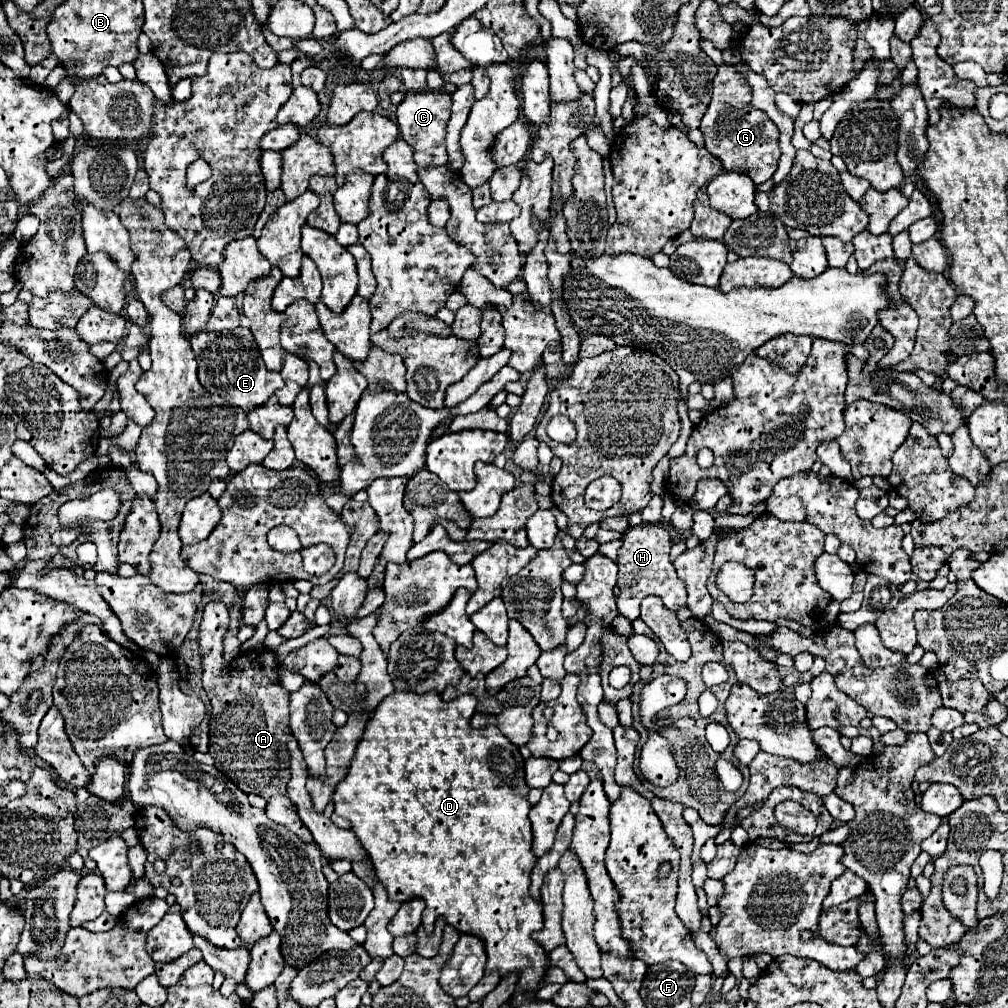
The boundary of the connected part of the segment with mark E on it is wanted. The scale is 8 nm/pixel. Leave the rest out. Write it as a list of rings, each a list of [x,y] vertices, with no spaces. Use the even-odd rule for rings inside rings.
[[[235,328],[227,334],[213,334],[207,330],[201,330],[197,334],[191,334],[189,338],[195,358],[199,362],[199,382],[209,394],[217,394],[223,400],[227,400],[231,406],[243,408],[245,412],[265,404],[275,390],[283,386],[283,378],[279,372],[271,372],[265,368],[265,362],[261,358],[259,346],[247,328]]]

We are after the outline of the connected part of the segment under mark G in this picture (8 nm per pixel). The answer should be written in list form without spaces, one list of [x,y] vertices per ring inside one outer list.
[[[719,66],[713,80],[713,100],[701,120],[701,132],[705,136],[705,148],[723,162],[727,172],[747,172],[759,186],[773,176],[779,162],[779,130],[771,118],[751,106],[751,86],[745,76],[733,66]]]

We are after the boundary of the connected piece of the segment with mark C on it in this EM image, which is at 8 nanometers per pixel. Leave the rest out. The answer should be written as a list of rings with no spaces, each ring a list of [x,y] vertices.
[[[407,94],[395,112],[401,138],[415,148],[415,162],[421,168],[447,164],[445,126],[451,118],[451,94]]]

